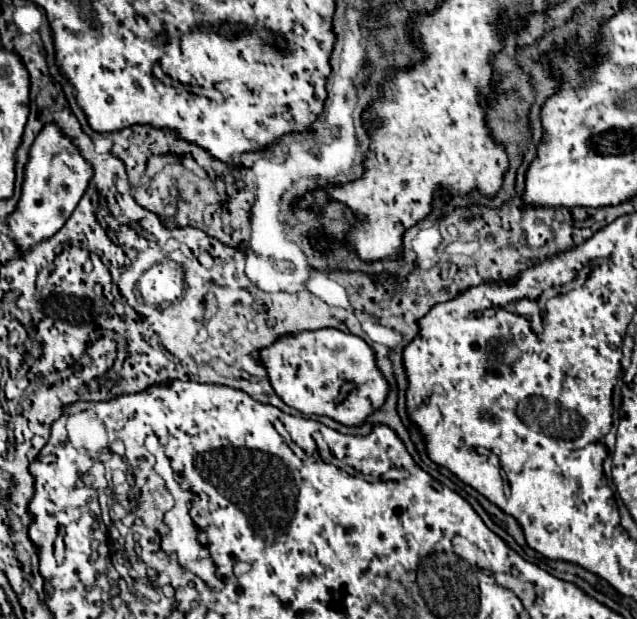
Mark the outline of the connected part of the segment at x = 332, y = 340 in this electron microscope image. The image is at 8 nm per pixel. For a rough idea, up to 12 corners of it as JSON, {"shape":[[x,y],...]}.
{"shape":[[335,328],[259,350],[275,394],[357,426],[387,396],[373,350]]}

